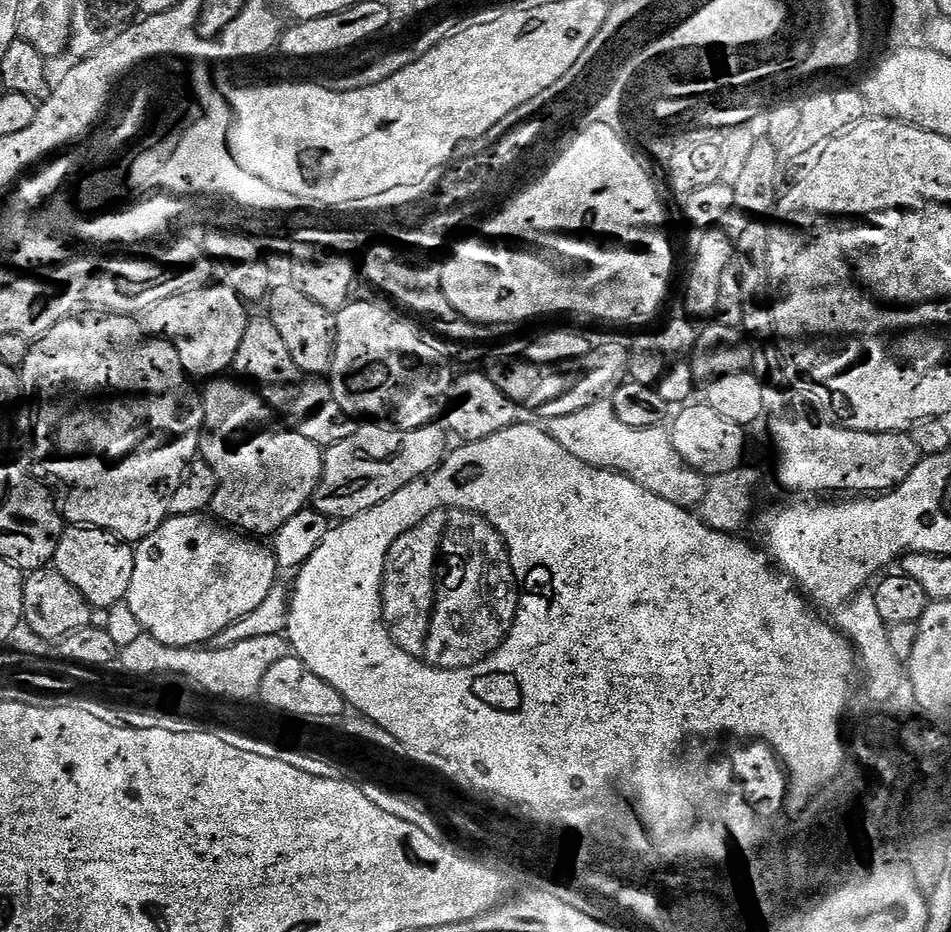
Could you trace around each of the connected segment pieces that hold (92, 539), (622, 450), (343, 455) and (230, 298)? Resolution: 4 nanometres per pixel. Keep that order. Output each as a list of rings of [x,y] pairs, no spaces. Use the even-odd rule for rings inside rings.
[[[68,526],[60,536],[54,566],[93,608],[108,609],[127,597],[134,578],[135,557],[133,545],[129,541],[119,540],[113,532],[101,528]]]
[[[611,399],[594,401],[590,406],[578,410],[575,414],[562,414],[562,418],[550,418],[543,425],[544,432],[558,442],[574,458],[586,462],[595,468],[609,468],[611,472],[620,472],[641,484],[646,490],[674,502],[689,510],[699,509],[702,498],[706,498],[708,480],[704,473],[684,464],[674,450],[671,431],[667,427],[639,428],[626,426],[626,422],[614,414]]]
[[[380,422],[361,423],[356,432],[350,434],[350,438],[342,438],[342,442],[331,444],[324,452],[322,478],[311,498],[311,507],[332,522],[349,520],[358,514],[369,512],[374,506],[378,506],[394,494],[398,494],[398,490],[402,490],[402,486],[410,486],[410,482],[423,476],[429,476],[436,471],[450,451],[450,443],[448,444],[447,439],[449,440],[449,437],[439,423],[427,424],[424,428],[405,428],[403,430],[385,426]]]
[[[209,282],[162,298],[162,302],[151,309],[148,324],[146,320],[147,331],[172,343],[174,350],[178,350],[178,358],[182,358],[186,374],[196,382],[223,377],[227,373],[224,371],[235,365],[238,346],[242,346],[250,319],[249,305],[236,289],[227,282],[216,283]]]

